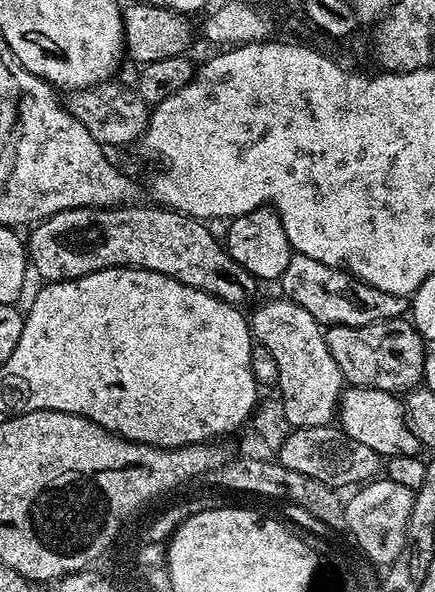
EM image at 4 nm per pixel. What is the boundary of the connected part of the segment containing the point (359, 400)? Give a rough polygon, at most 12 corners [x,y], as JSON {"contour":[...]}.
{"contour":[[347,387],[337,423],[383,458],[418,456],[403,401]]}

